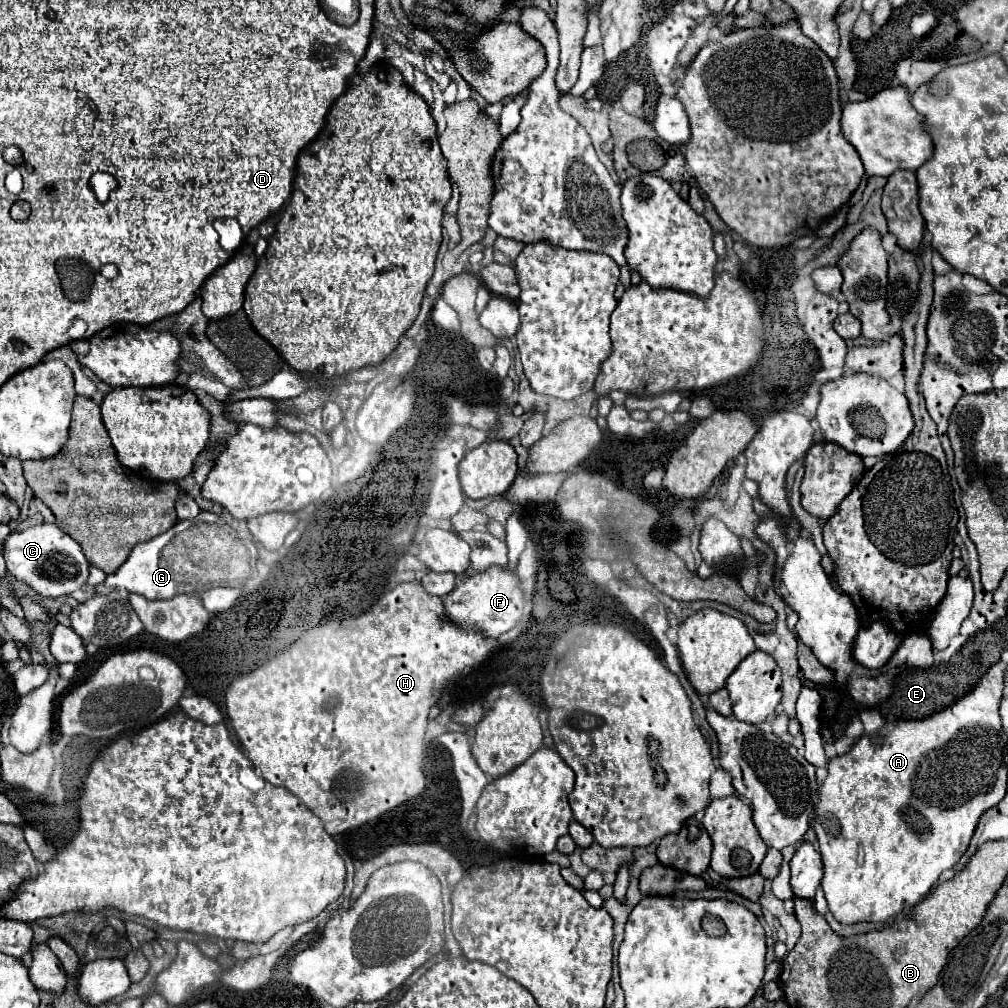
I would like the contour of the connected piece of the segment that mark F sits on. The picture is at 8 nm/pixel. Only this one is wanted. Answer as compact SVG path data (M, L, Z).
M493 566L459 582L455 590L451 590L451 594L443 596L443 606L447 620L451 620L451 624L459 626L461 630L475 630L481 632L485 638L499 638L503 632L511 630L523 616L525 596L519 590L517 574Z

